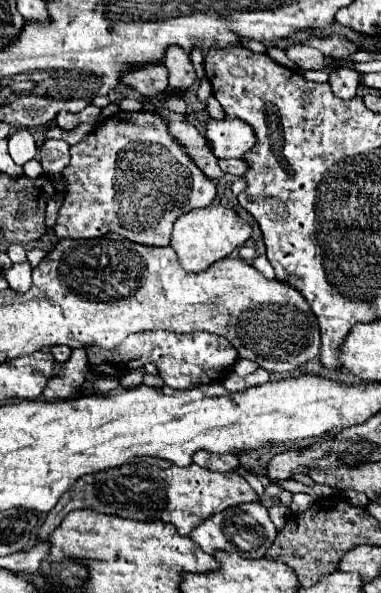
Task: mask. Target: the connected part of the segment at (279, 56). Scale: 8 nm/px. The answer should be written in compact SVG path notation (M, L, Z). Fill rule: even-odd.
M268 47L268 53L270 53L270 57L272 57L276 63L282 63L284 67L298 71L298 65L296 65L294 61L290 61L290 59L286 57L286 53L284 53L284 51L280 51L280 49L276 49L276 47Z

